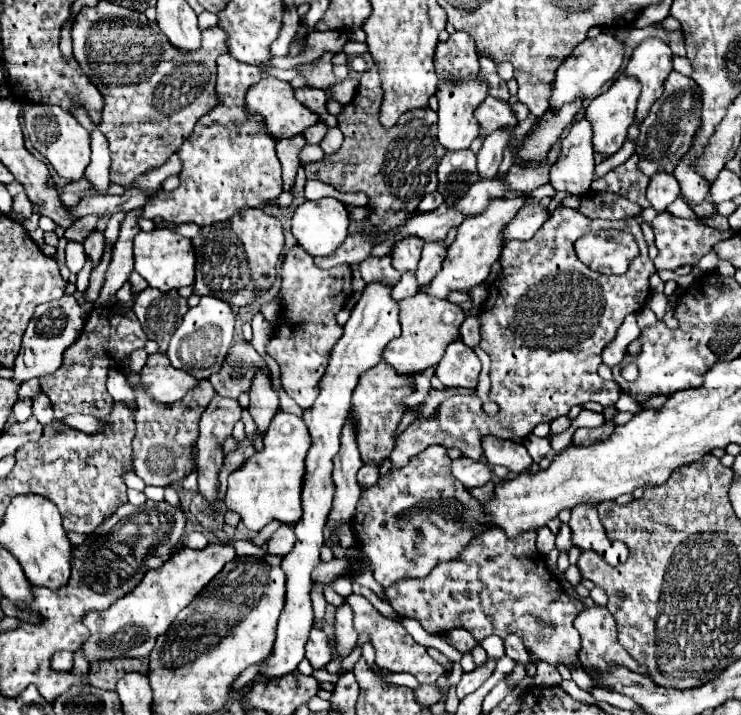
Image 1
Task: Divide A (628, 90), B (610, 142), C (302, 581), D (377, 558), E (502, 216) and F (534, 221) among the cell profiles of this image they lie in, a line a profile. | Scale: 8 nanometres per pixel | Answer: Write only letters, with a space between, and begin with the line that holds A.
A B
C
D
E
F

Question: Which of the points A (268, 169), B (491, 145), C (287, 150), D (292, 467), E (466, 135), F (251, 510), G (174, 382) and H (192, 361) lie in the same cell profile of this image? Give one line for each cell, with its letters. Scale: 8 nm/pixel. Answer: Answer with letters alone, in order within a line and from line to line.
A
B
C
D F
E
G
H

